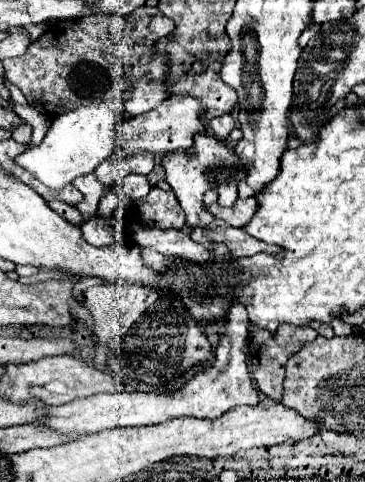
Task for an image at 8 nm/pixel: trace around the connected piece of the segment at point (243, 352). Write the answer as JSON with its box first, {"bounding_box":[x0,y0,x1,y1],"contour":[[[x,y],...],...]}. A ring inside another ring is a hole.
{"bounding_box":[44,304,258,432],"contour":[[[230,304],[224,320],[224,334],[214,350],[214,358],[208,364],[198,366],[196,374],[186,380],[174,392],[112,392],[94,394],[88,398],[78,398],[64,406],[50,406],[44,426],[56,428],[58,432],[100,432],[120,426],[144,426],[158,424],[176,416],[196,416],[196,418],[220,418],[224,412],[242,406],[258,404],[258,390],[252,388],[248,370],[248,314],[242,304]]]}

